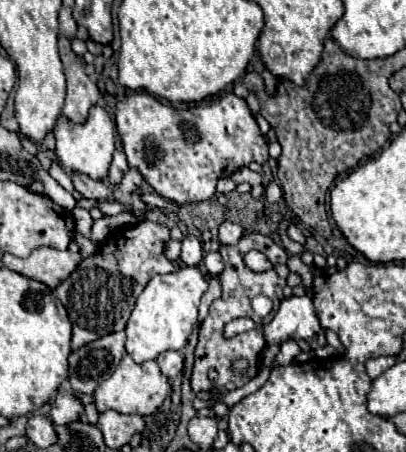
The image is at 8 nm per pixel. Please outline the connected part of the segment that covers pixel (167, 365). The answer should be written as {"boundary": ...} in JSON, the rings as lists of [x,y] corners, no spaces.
{"boundary":[[[168,350],[168,352],[160,354],[160,356],[156,358],[156,362],[158,362],[158,366],[160,366],[162,374],[166,374],[168,378],[174,378],[174,376],[178,376],[178,374],[180,374],[184,358],[182,358],[182,354],[180,354],[180,352],[176,352],[176,350]]]}

